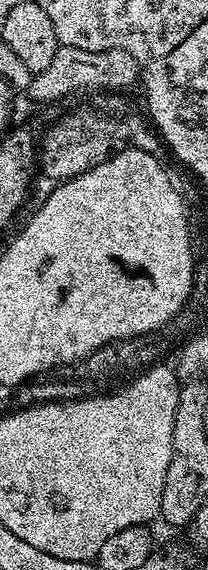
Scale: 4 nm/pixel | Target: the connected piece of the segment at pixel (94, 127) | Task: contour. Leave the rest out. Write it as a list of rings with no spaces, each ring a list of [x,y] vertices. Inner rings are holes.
[[[71,111],[68,115],[63,115],[47,131],[47,136],[41,139],[41,175],[47,179],[52,179],[52,184],[67,183],[71,179],[77,178],[81,173],[93,169],[99,163],[110,159],[118,150],[126,148],[133,141],[133,145],[141,148],[143,152],[149,153],[155,158],[162,156],[165,151],[165,144],[160,134],[150,126],[145,127],[137,117],[111,117],[95,111]]]

